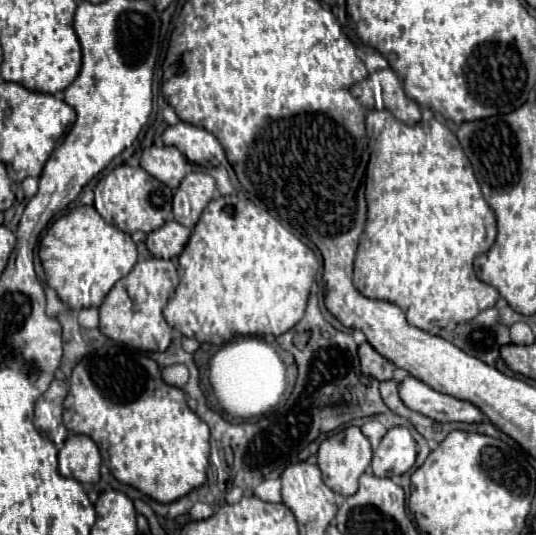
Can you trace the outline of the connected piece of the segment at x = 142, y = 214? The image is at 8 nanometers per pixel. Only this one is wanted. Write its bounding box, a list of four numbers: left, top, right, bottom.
[94,164,173,233]

